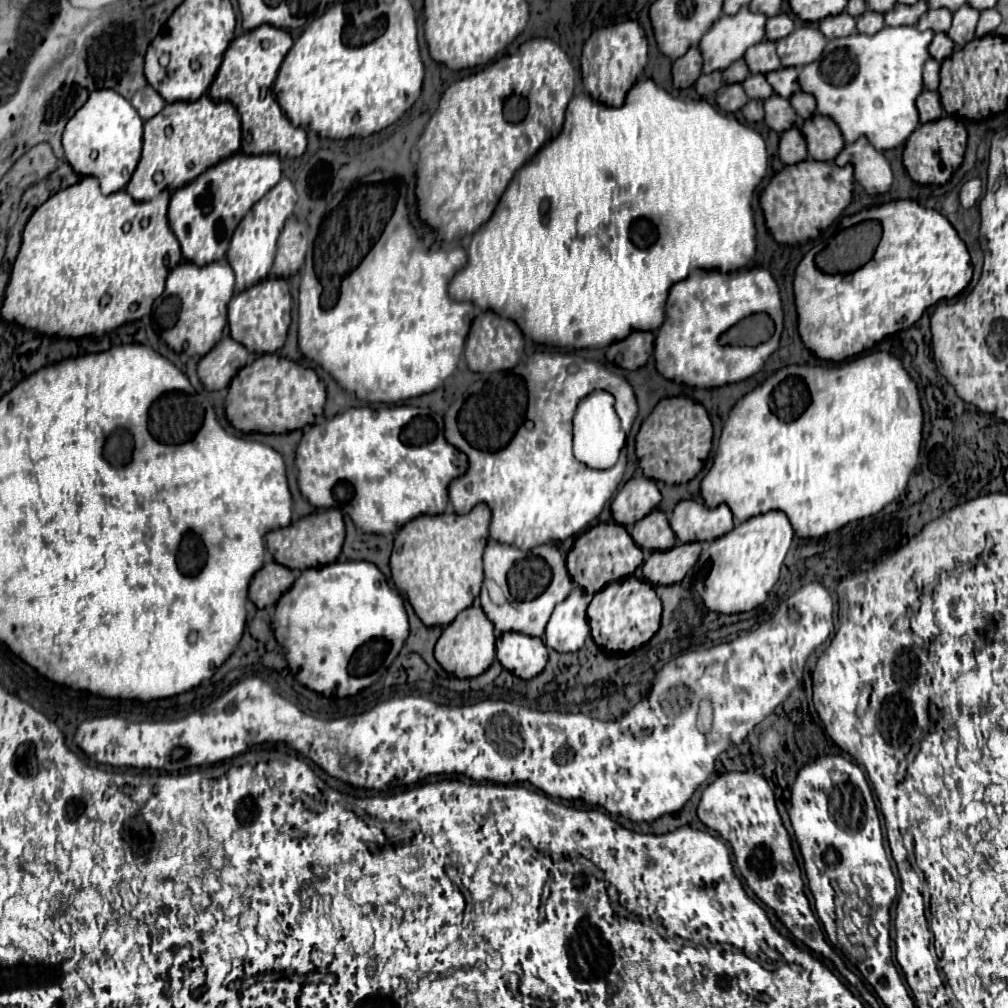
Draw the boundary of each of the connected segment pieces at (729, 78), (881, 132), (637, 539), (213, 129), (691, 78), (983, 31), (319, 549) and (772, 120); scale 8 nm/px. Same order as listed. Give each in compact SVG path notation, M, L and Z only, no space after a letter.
M744 59L732 63L728 69L722 71L724 83L742 83L742 81L748 77L748 73L750 73L750 71L748 71L748 65L746 65Z
M912 25L902 27L884 27L876 35L850 35L842 39L832 39L826 43L822 59L818 61L822 77L806 77L800 75L800 87L806 93L812 93L818 111L826 117L832 117L840 131L844 133L844 141L852 143L860 135L866 135L876 149L886 151L902 145L910 133L918 127L918 111L916 111L916 97L922 93L922 65L930 57L928 45L934 37L934 31L918 31Z
M652 511L648 517L640 519L632 529L632 539L640 549L650 551L664 551L676 545L676 535L662 511Z
M202 95L194 103L184 103L184 101L168 103L156 117L152 117L144 123L142 157L140 157L140 163L138 163L126 191L136 201L150 201L164 189L174 193L176 189L180 189L188 181L196 179L200 173L204 173L206 169L210 169L218 161L240 151L240 141L242 141L240 119L238 119L238 113L230 101L214 101L210 95Z
M690 47L686 55L674 61L672 67L672 77L674 77L674 87L684 89L696 83L696 79L702 75L702 57L698 47Z
M984 9L980 13L980 21L978 21L978 27L976 27L976 37L984 37L988 33L994 33L996 27L1000 25L1000 13L996 9Z
M338 509L312 513L284 529L270 531L266 537L268 551L274 555L274 559L288 569L300 569L300 571L310 567L322 567L336 561L342 551L342 543L344 543L344 521Z
M772 95L764 101L764 111L766 111L766 125L778 133L790 129L796 125L796 111L792 109L790 101L780 97L780 95Z

